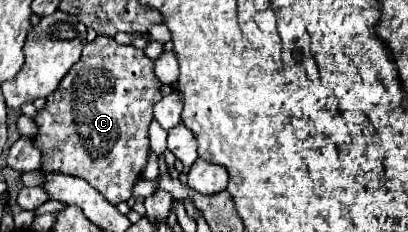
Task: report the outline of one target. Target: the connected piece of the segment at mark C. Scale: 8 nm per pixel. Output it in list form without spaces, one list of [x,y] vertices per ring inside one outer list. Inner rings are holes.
[[[97,37],[87,43],[81,59],[69,69],[57,89],[47,97],[47,105],[39,109],[33,119],[39,129],[33,143],[43,155],[41,171],[81,177],[103,193],[103,197],[113,205],[127,201],[149,159],[147,131],[153,121],[153,105],[163,97],[159,87],[161,83],[153,73],[153,59],[145,57],[143,49],[135,49],[133,45],[117,45],[109,37]]]

